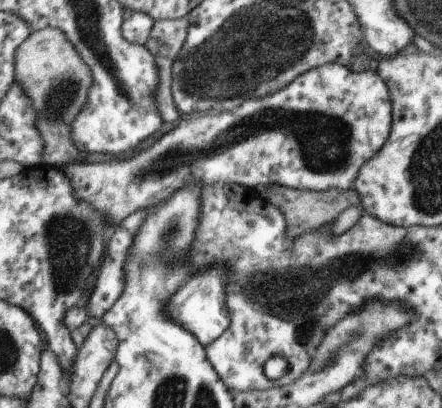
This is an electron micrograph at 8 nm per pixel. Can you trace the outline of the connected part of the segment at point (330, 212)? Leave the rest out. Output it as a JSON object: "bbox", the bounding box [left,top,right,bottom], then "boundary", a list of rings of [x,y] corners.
{"bbox":[264,184,361,240],"boundary":[[[269,184],[264,195],[267,201],[278,207],[285,216],[286,230],[292,240],[307,232],[314,232],[325,224],[331,224],[339,217],[339,214],[349,206],[361,206],[360,197],[354,188],[331,188],[320,192],[296,190],[277,184]]]}

